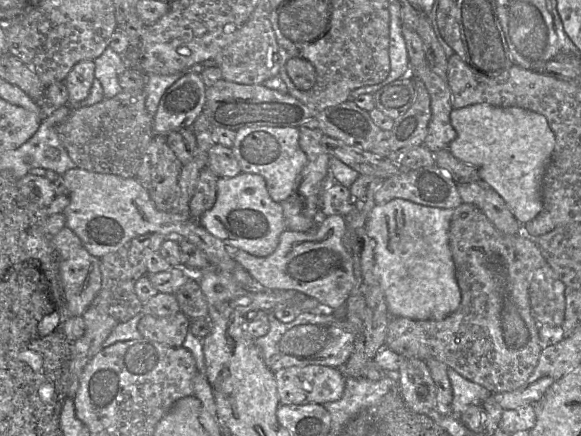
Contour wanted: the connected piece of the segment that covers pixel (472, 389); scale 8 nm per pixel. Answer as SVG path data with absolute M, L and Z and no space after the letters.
M452 368L447 369L447 375L453 392L451 414L454 417L460 417L471 404L481 404L491 394L482 385L464 378Z

